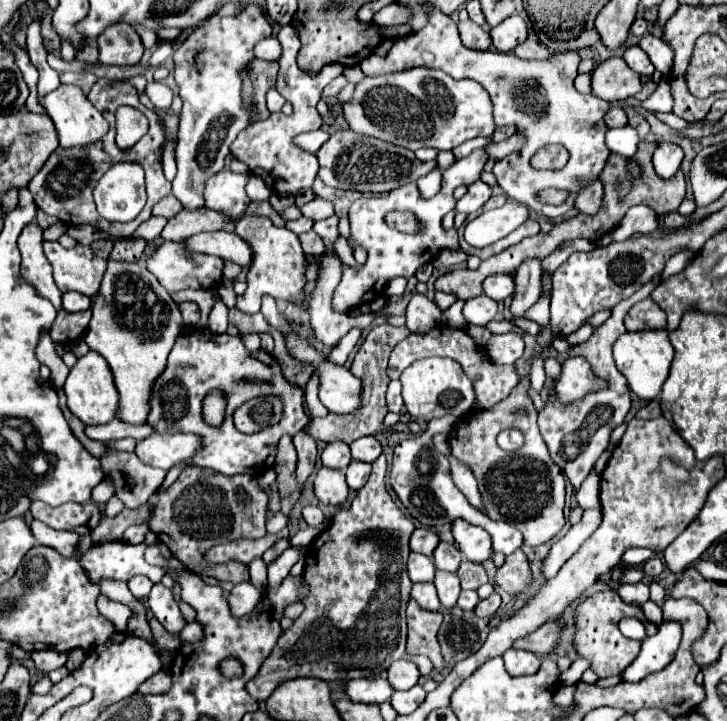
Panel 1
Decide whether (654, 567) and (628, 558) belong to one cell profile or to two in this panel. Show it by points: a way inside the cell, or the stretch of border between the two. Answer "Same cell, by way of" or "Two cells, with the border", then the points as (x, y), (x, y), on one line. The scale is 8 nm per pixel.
Two cells, with the border (641, 568), (642, 564), (645, 563), (645, 561), (648, 561), (652, 556), (659, 555)

